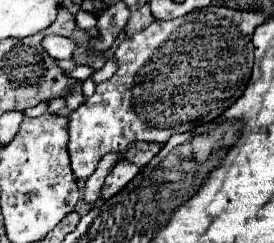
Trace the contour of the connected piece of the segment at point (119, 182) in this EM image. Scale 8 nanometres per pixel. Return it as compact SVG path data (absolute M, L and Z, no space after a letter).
M119 159L119 161L113 165L113 169L111 169L111 173L107 175L107 179L105 179L101 197L103 197L103 199L109 199L109 197L113 197L115 193L119 193L137 173L139 173L139 165L131 163L129 159Z

